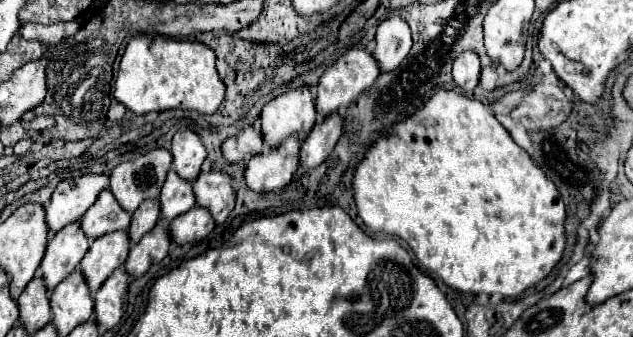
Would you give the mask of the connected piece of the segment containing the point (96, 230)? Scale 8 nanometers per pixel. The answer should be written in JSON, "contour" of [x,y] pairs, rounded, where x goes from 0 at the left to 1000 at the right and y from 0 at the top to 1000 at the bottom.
{"contour":[[[163,561],[163,579],[156,579],[150,614],[144,614],[144,626],[137,626],[137,638],[131,638],[128,650],[128,674],[141,697],[141,715],[175,685],[201,680],[204,662],[207,638],[194,626],[194,614],[188,614],[172,561]]]}

